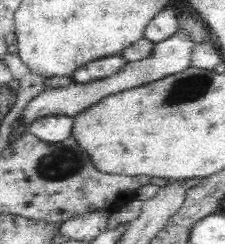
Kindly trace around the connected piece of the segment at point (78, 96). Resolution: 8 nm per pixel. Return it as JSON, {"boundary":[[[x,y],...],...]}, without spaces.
{"boundary":[[[174,35],[158,45],[152,47],[152,55],[142,59],[142,61],[134,61],[134,63],[124,63],[116,73],[112,73],[110,77],[104,77],[100,81],[92,81],[88,85],[64,85],[64,87],[58,87],[58,89],[46,89],[42,91],[40,95],[36,95],[28,107],[24,109],[24,113],[20,115],[22,121],[26,121],[26,125],[32,121],[32,119],[38,119],[42,115],[66,115],[66,117],[80,117],[82,113],[90,111],[94,105],[98,105],[100,101],[104,101],[106,97],[114,97],[118,93],[126,93],[126,91],[132,91],[132,89],[142,89],[154,81],[162,81],[166,77],[174,77],[176,73],[184,73],[186,69],[190,69],[192,65],[192,53],[194,53],[194,47],[190,41],[182,39],[180,35]]]}

